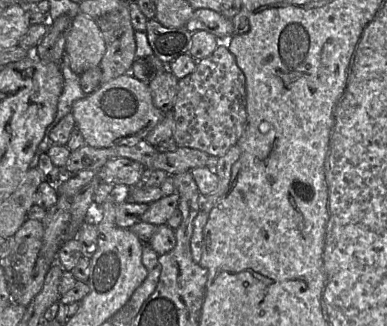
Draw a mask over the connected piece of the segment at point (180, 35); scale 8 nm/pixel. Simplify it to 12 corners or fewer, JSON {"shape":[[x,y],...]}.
{"shape":[[153,18],[145,33],[165,65],[189,54],[192,33],[166,28]]}

